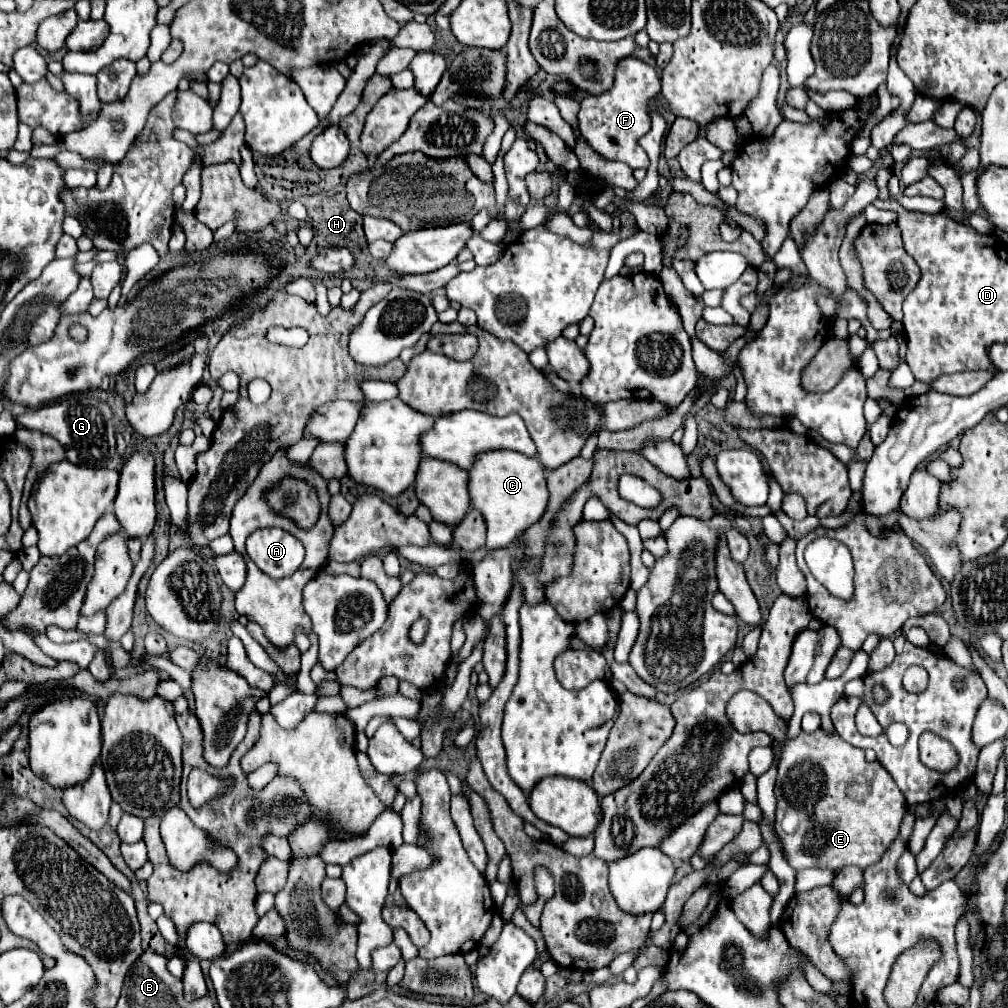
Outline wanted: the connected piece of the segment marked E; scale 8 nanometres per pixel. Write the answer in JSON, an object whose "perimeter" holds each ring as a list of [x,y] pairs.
{"perimeter":[[[819,727],[815,733],[801,731],[795,739],[789,739],[785,743],[777,771],[775,797],[775,829],[787,853],[787,861],[795,871],[807,867],[841,869],[847,865],[867,869],[869,865],[879,863],[891,843],[899,837],[901,821],[907,813],[907,801],[887,769],[883,769],[879,761],[869,763],[863,749],[849,745],[837,731],[829,733],[823,727]]]}

